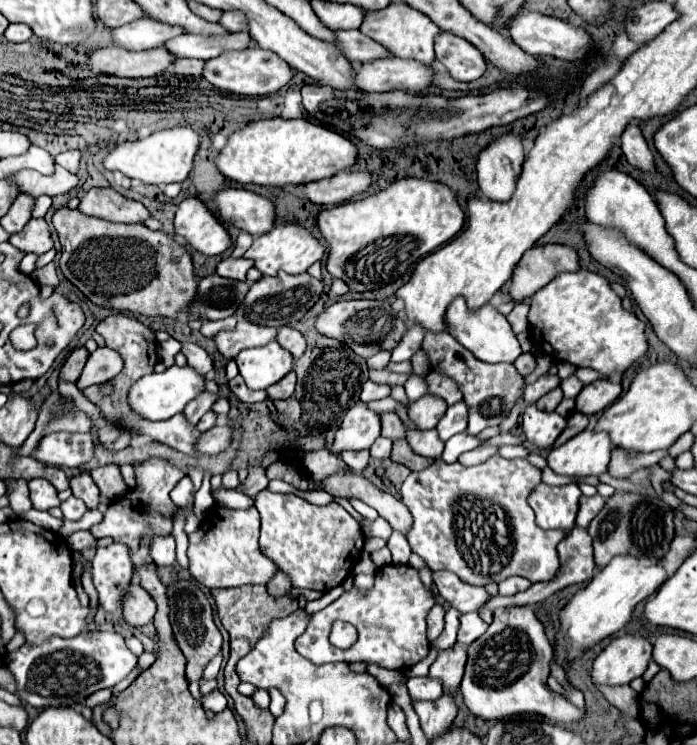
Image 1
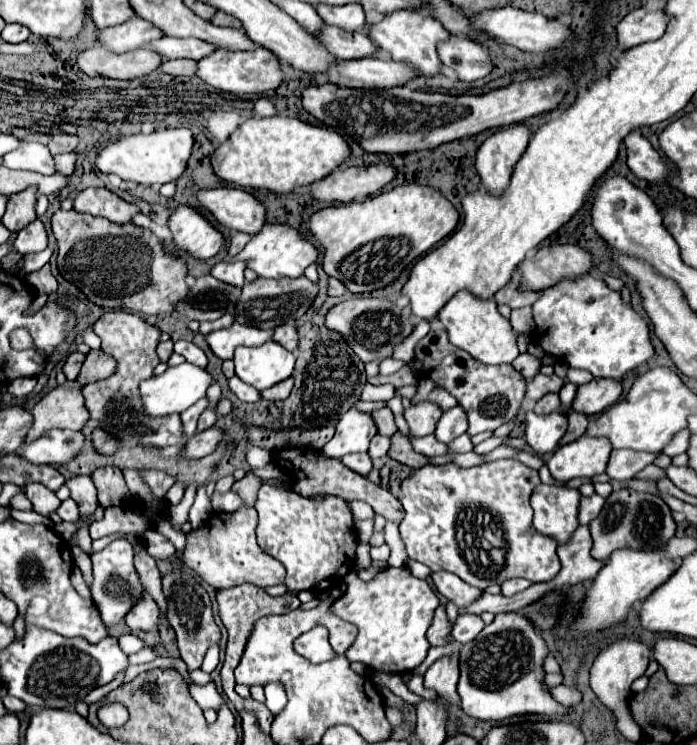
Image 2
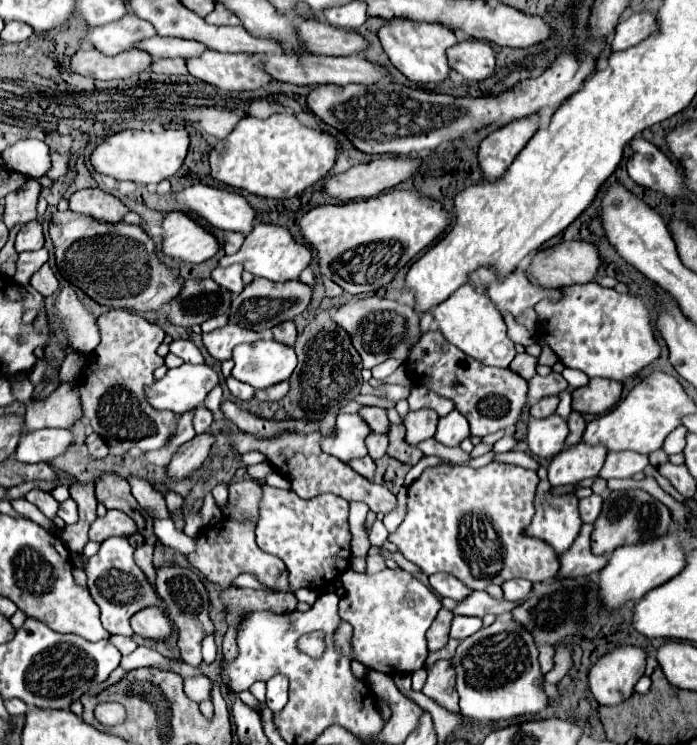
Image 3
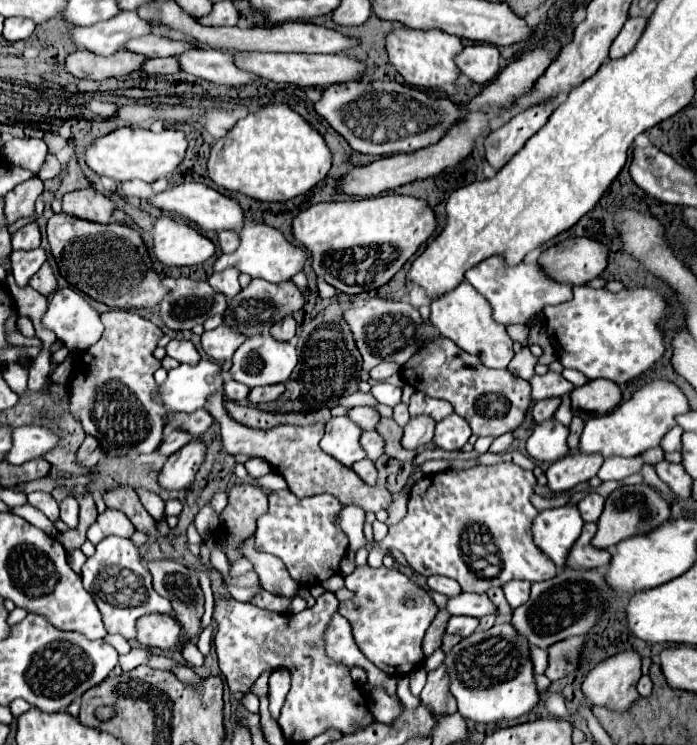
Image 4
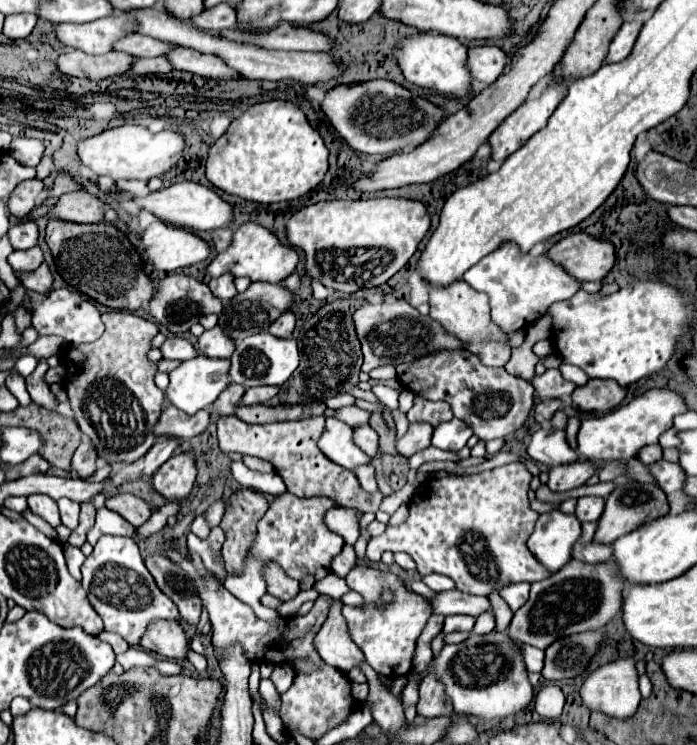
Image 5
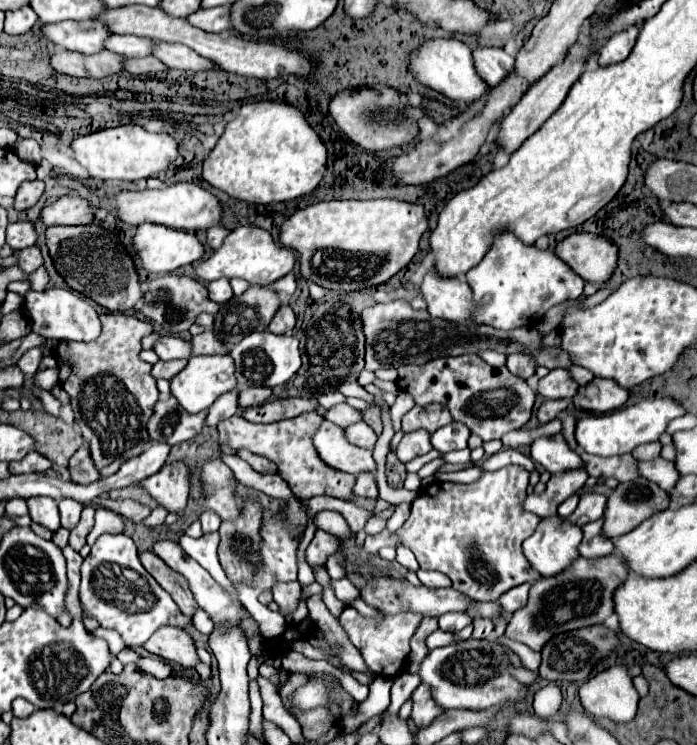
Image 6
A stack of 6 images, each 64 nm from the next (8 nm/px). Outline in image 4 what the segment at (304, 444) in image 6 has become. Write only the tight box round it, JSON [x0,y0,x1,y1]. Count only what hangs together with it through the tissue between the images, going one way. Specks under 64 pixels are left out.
[207,392,392,512]

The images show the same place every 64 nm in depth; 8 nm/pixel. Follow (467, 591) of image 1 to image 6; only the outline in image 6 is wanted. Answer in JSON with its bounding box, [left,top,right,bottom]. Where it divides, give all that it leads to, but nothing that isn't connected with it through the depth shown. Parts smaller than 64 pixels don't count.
[416,570,452,588]

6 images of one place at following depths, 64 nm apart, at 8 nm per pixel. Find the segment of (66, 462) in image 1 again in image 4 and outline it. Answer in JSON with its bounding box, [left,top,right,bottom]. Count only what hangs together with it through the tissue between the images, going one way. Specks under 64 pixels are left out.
[6,426,60,464]

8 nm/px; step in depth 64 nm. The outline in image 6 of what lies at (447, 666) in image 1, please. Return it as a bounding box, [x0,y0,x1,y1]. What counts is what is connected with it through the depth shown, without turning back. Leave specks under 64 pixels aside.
[412,684,444,728]

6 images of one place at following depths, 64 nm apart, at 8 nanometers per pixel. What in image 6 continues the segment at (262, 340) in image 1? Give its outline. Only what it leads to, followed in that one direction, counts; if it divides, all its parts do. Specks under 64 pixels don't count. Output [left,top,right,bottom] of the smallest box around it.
[192,330,226,354]

